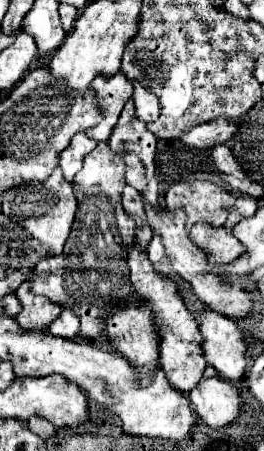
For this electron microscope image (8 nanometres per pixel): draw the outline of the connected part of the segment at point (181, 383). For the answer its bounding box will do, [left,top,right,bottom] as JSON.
[128,245,206,393]

